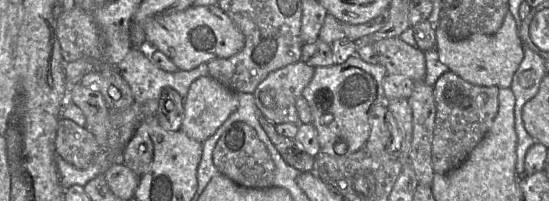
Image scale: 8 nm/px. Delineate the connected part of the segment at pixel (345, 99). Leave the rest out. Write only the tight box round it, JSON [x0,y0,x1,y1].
[302,54,387,156]

